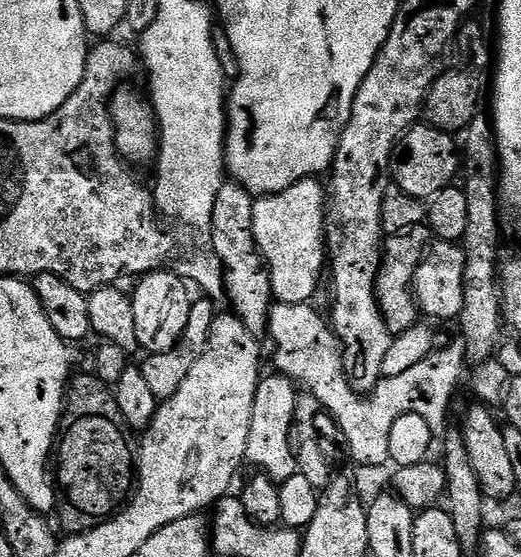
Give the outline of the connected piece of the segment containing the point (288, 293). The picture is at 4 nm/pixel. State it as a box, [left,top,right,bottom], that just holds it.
[254,179,328,304]

